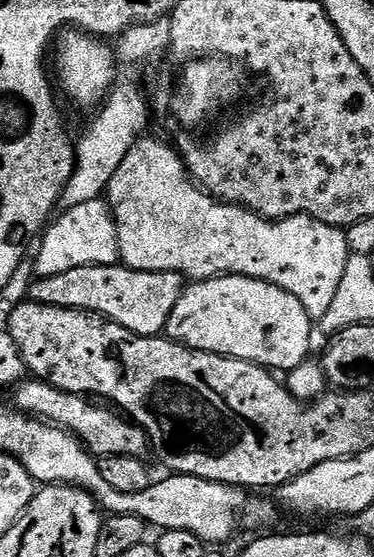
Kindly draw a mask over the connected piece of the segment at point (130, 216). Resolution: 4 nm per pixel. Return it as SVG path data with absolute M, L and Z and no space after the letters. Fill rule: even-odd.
M140 137L133 145L133 149L129 149L129 153L125 153L125 161L121 161L121 166L117 168L117 173L113 173L113 181L109 181L105 192L107 204L111 206L111 212L117 227L119 263L134 271L172 271L191 281L216 279L219 275L244 275L250 279L260 279L285 289L285 293L293 293L293 297L297 297L297 301L301 301L305 313L309 313L312 321L322 321L325 317L325 312L329 310L329 305L333 303L333 297L337 297L337 289L341 285L341 277L345 277L345 265L353 254L353 248L347 244L348 232L341 227L325 225L325 221L317 221L308 215L290 215L288 219L276 221L274 219L265 219L262 215L256 215L255 212L247 210L246 207L238 207L236 203L222 203L220 199L214 199L211 195L208 195L192 179L186 167L183 166L178 150L172 144L170 147L169 144L162 143L159 139L147 138Z

